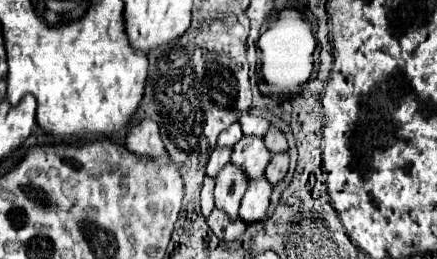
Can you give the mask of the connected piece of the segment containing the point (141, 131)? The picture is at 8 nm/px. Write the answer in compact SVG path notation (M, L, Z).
M141 121L139 125L131 127L125 147L131 153L145 157L149 161L169 155L167 149L163 147L163 141L159 137L159 127L155 125L155 121Z

